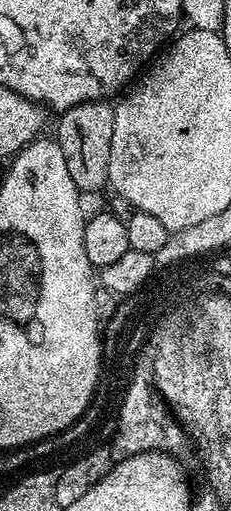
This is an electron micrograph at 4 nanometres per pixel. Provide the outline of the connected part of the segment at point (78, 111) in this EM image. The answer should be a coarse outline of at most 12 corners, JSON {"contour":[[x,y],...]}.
{"contour":[[82,102],[54,137],[80,192],[108,185],[114,105]]}

